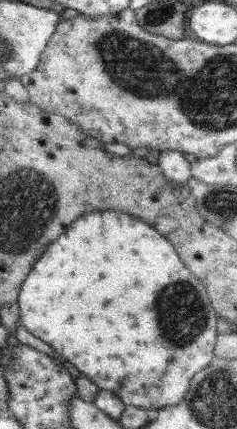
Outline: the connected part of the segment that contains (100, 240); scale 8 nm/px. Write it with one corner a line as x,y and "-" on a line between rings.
109,210
79,217
73,229
37,259
17,302
20,322
27,331
49,343
95,385
117,394
126,405
153,411
179,405
188,396
192,379
215,359
219,315
205,284
185,266
169,238
125,212

